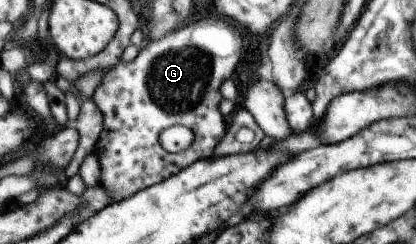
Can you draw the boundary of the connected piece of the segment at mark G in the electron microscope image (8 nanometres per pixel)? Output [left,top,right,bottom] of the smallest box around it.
[92,17,244,203]

